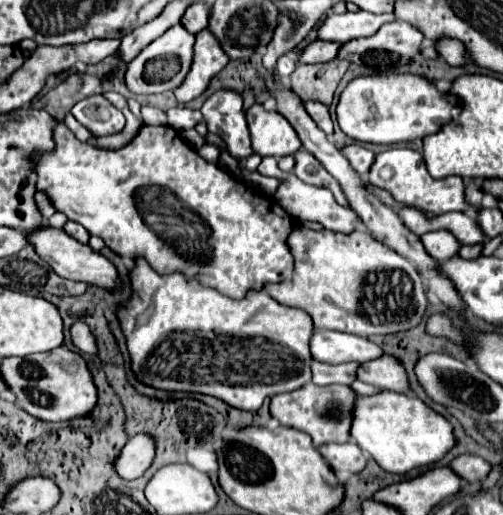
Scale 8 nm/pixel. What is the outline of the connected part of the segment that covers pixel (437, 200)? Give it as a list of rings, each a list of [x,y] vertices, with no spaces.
[[[388,149],[384,153],[378,153],[368,175],[366,181],[372,187],[382,187],[386,191],[390,191],[390,195],[394,195],[394,199],[398,199],[398,203],[406,203],[424,211],[430,211],[434,215],[442,215],[448,211],[466,211],[470,209],[470,205],[464,201],[464,183],[462,177],[444,177],[444,179],[434,179],[428,169],[426,163],[422,159],[422,155],[414,149]]]

